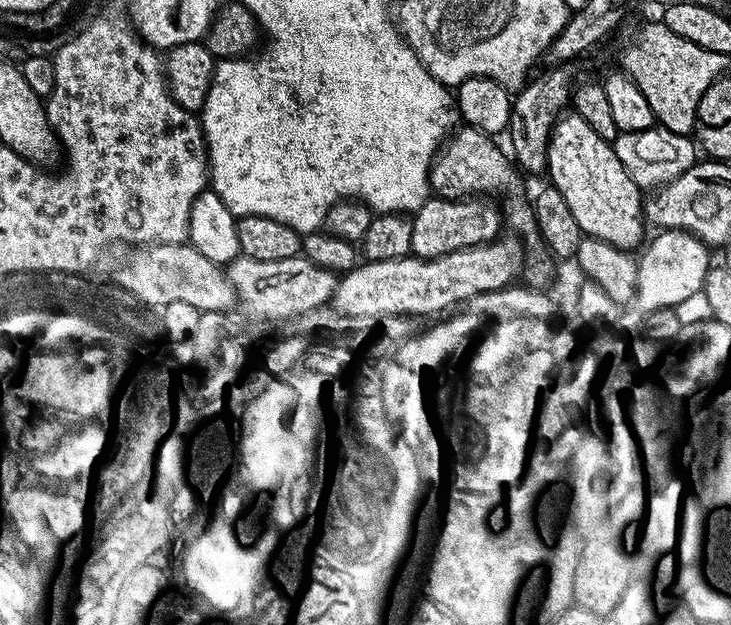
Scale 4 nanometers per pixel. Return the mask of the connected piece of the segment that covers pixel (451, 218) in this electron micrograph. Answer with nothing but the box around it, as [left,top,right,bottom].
[410,198,502,260]

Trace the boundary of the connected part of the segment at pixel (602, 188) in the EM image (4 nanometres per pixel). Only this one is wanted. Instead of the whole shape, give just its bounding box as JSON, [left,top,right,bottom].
[546,115,646,250]

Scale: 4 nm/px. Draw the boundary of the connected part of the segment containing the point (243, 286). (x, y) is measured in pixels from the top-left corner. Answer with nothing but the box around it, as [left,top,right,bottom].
[226,255,338,320]

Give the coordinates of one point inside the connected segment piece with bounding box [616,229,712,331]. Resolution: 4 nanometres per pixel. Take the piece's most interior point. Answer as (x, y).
(673, 266)

